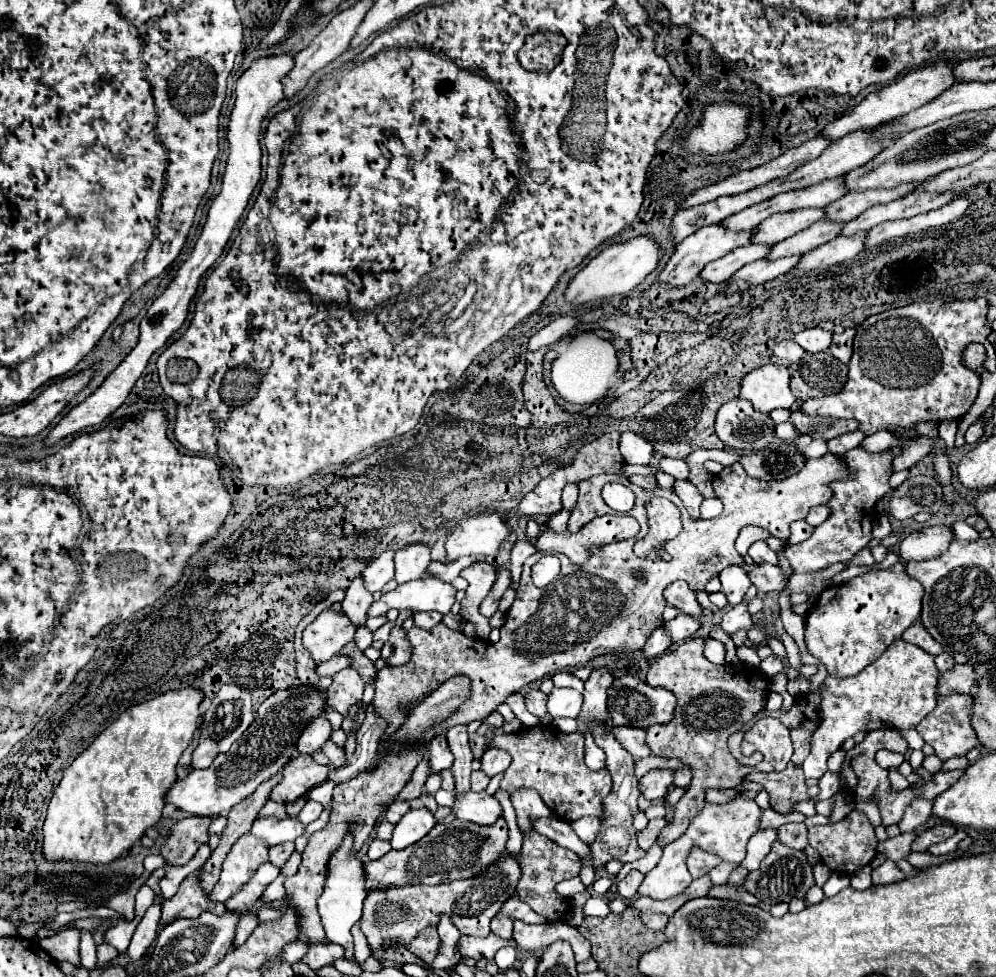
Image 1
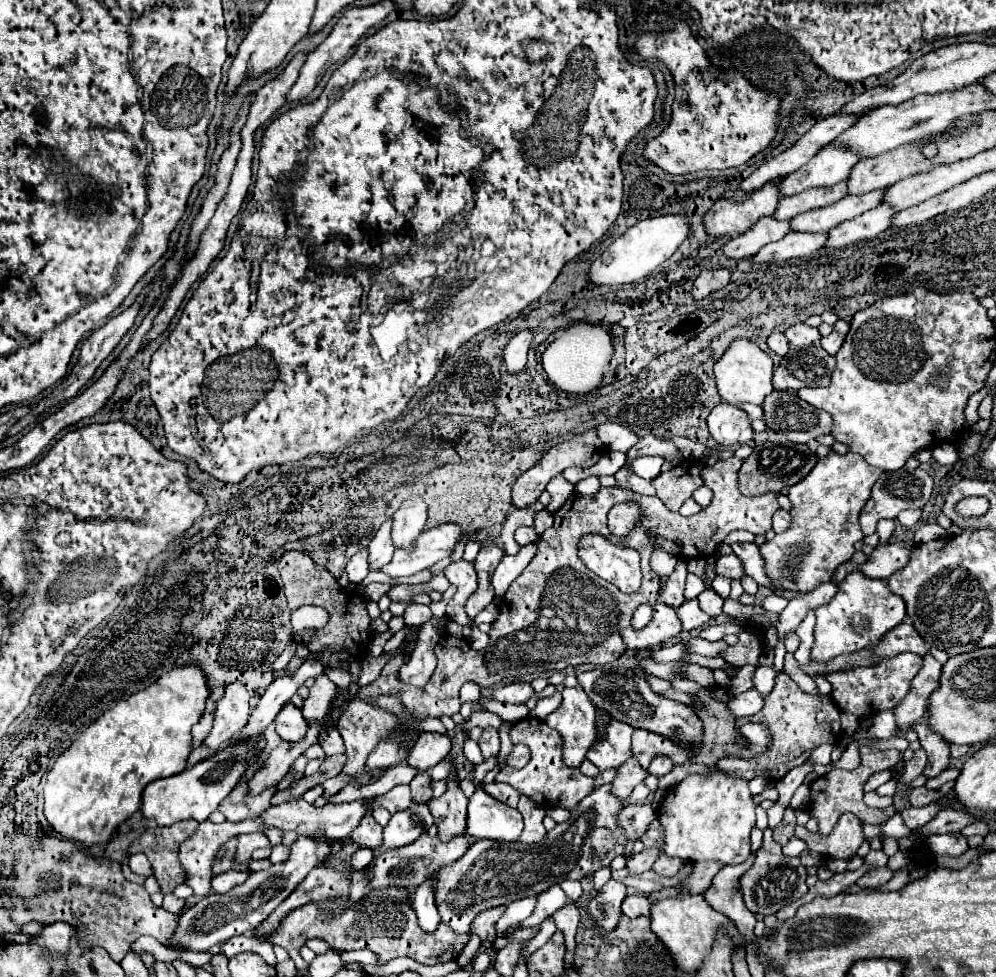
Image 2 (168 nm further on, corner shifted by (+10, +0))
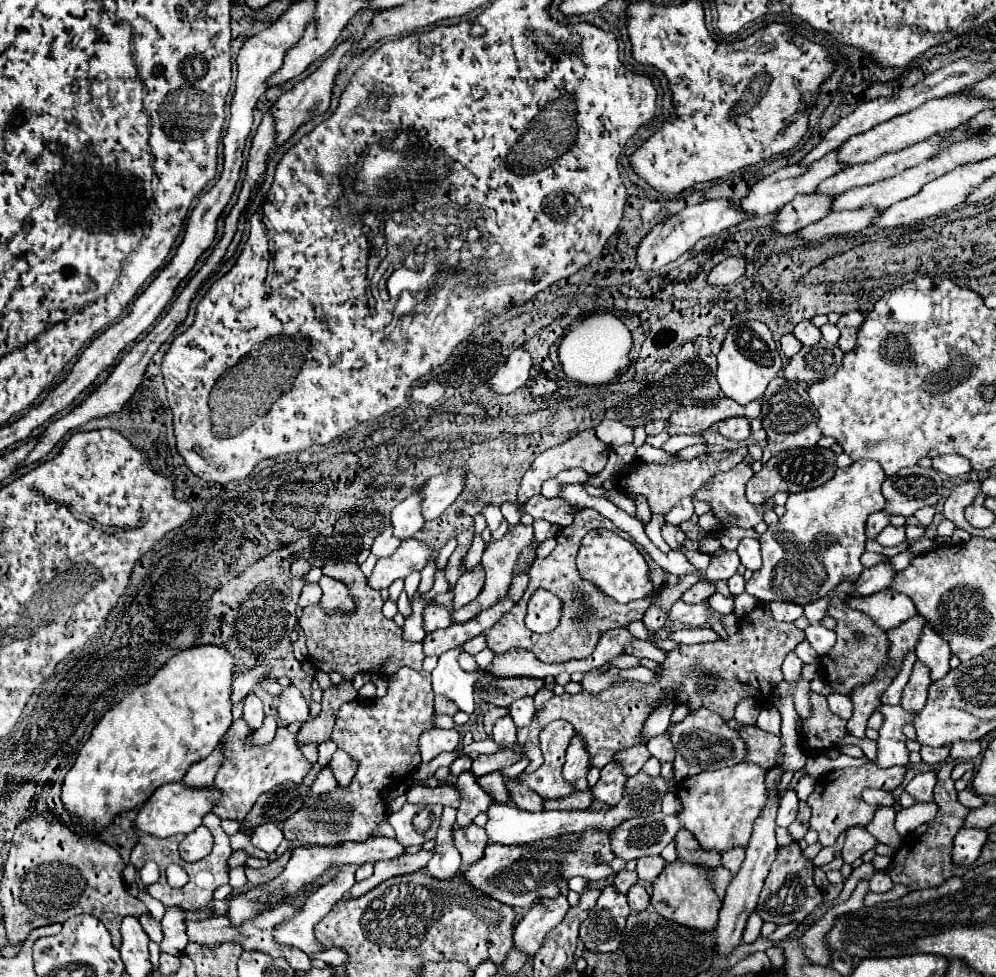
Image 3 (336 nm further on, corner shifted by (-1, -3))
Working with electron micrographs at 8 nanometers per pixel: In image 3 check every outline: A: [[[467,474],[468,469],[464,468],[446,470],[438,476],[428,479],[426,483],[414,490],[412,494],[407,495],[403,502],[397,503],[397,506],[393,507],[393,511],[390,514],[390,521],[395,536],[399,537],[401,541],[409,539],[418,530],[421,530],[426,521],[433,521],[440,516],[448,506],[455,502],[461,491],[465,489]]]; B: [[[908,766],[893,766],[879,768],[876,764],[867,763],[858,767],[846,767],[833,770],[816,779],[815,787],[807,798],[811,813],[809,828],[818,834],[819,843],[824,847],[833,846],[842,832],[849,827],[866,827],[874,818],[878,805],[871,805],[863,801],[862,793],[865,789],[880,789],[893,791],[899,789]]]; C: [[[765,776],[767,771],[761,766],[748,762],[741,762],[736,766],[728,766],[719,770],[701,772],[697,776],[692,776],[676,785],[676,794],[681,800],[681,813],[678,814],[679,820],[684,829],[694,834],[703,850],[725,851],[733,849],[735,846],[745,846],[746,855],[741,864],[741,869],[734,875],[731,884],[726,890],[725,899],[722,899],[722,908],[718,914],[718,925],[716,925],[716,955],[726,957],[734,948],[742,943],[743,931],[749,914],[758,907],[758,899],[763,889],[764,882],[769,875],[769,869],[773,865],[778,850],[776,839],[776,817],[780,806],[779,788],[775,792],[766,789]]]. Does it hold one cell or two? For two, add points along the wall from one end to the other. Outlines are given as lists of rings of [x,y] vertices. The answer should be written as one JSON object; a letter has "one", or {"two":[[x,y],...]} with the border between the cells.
{"A":{"two":[[426,483],[421,491],[420,501],[421,512],[426,520]]},"B":"one","C":{"two":[[766,789],[764,803],[759,815],[752,824],[746,846]]}}

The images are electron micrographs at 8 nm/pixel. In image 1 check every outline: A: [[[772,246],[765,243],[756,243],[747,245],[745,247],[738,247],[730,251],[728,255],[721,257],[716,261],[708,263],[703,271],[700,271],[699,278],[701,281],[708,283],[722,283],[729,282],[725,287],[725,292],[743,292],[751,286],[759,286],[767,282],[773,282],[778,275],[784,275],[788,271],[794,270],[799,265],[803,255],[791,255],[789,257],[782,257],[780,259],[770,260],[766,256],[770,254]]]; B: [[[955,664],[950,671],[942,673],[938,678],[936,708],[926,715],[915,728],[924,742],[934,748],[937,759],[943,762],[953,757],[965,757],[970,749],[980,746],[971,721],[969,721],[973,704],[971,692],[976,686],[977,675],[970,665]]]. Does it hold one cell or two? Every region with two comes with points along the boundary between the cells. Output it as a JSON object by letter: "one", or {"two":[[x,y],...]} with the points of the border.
{"A":{"two":[[765,257],[744,264],[729,281]]},"B":{"two":[[970,694],[952,692],[945,697],[937,698]]}}

